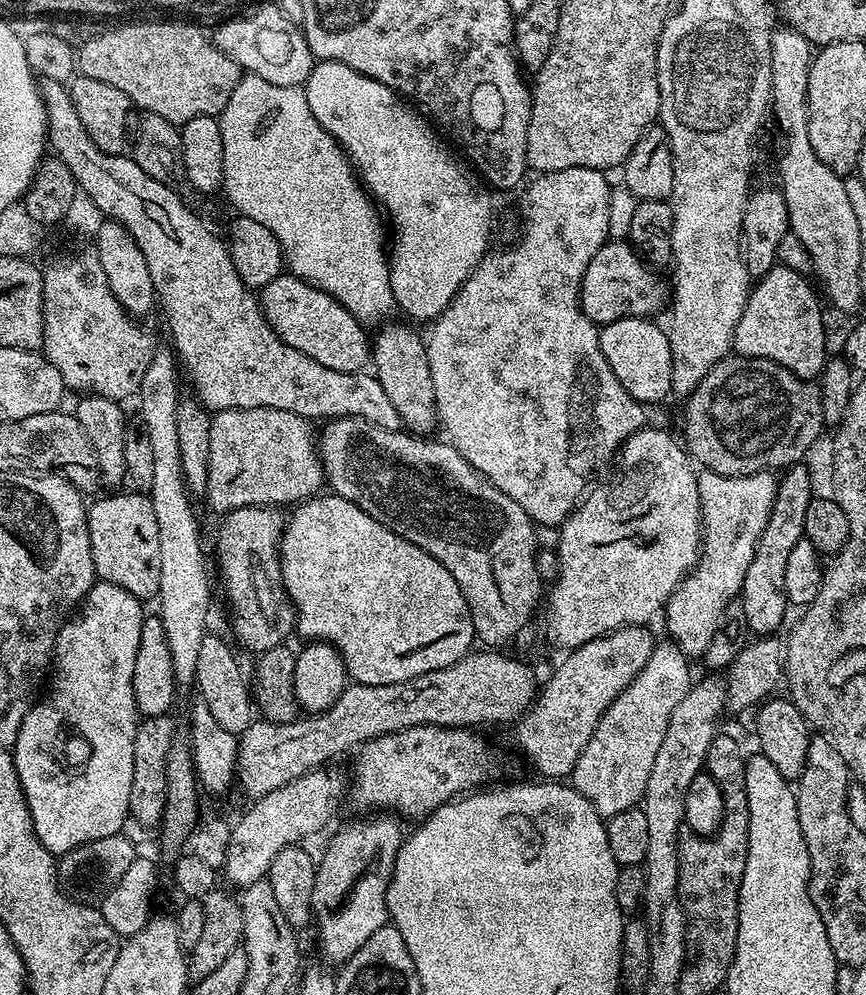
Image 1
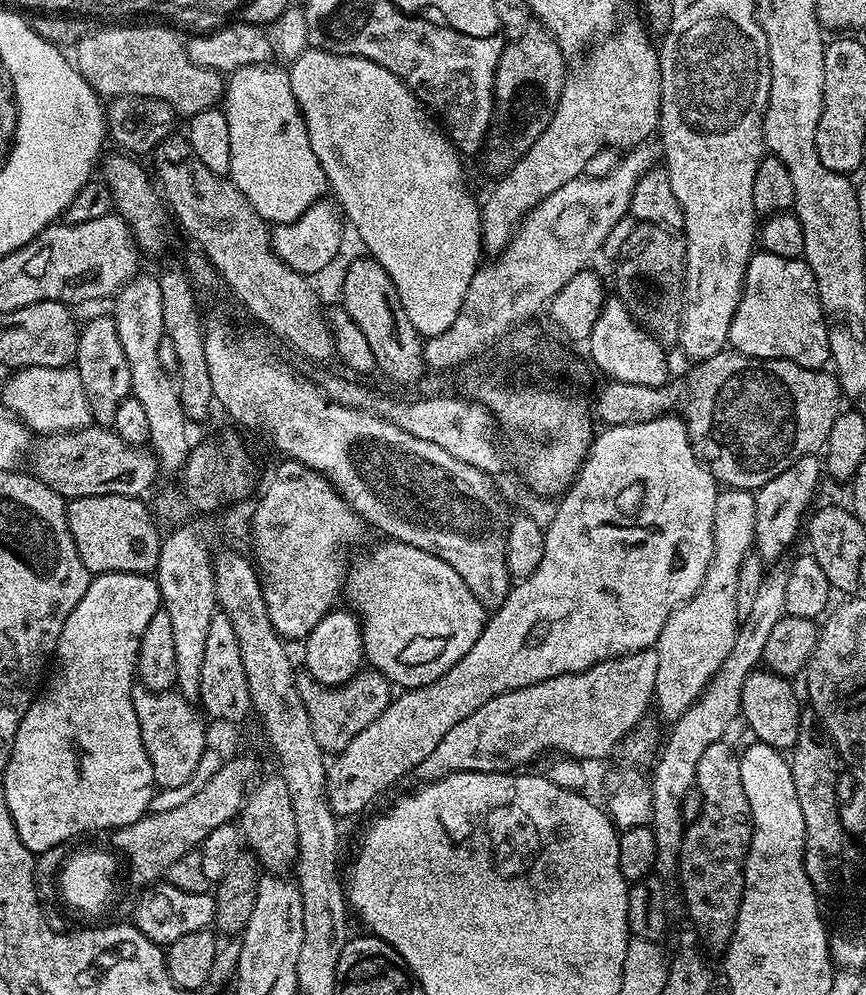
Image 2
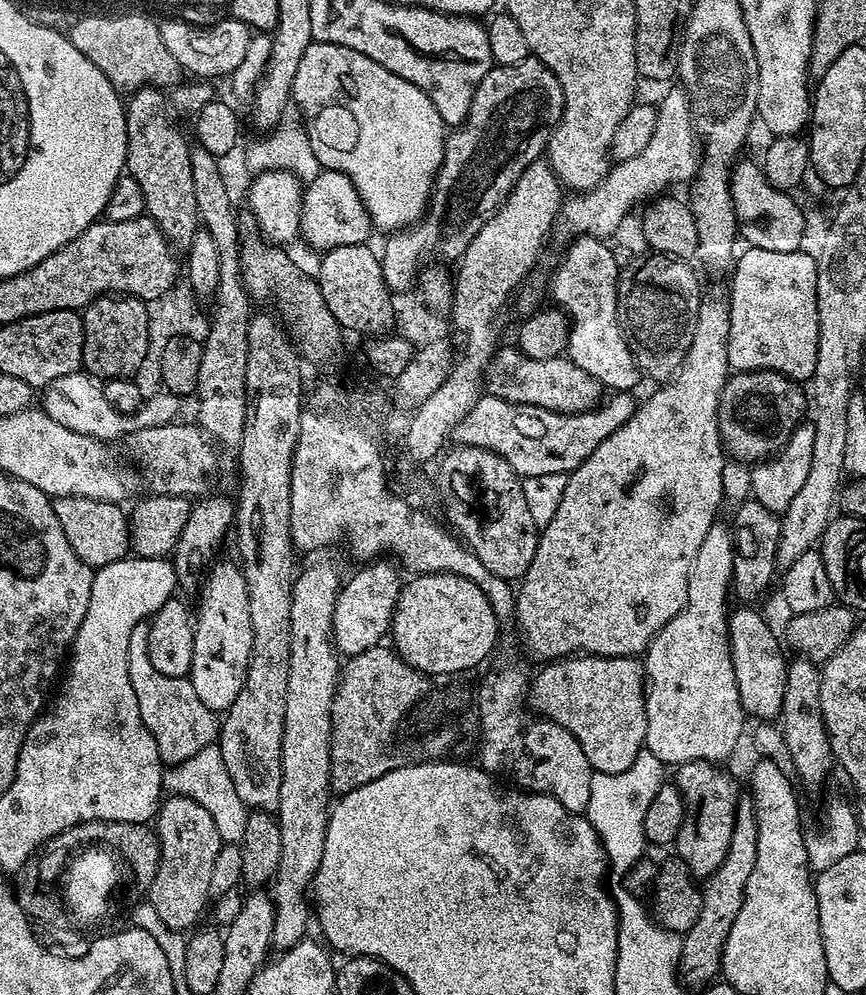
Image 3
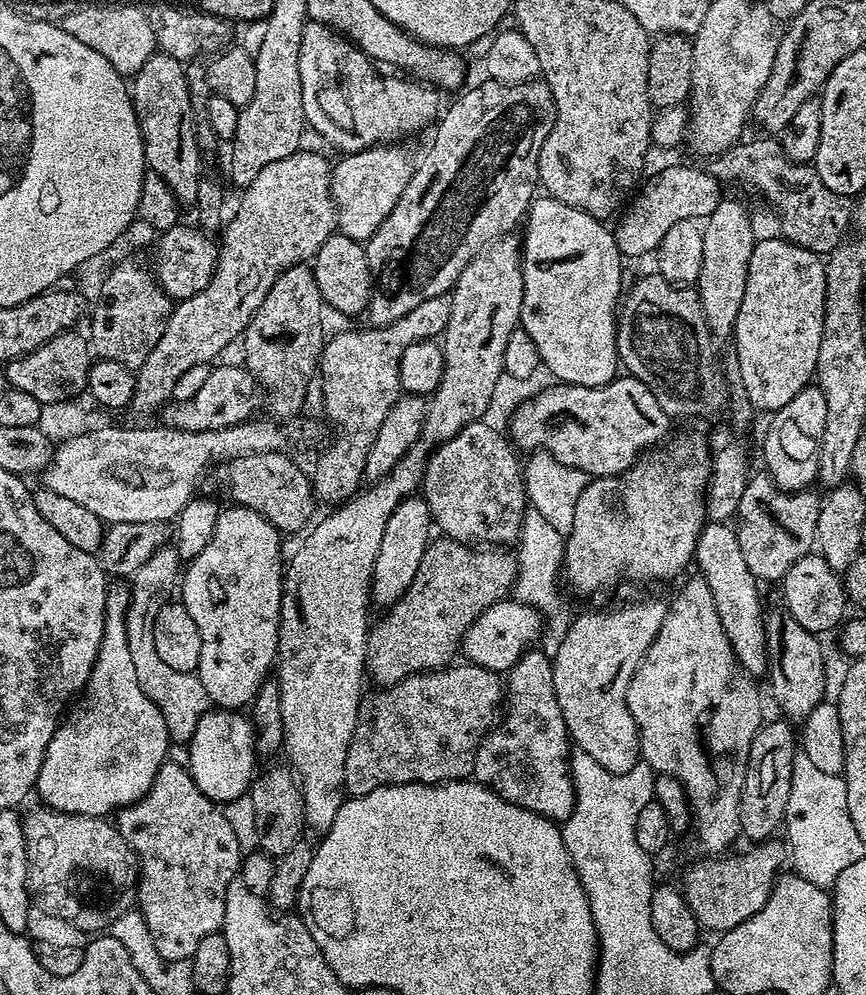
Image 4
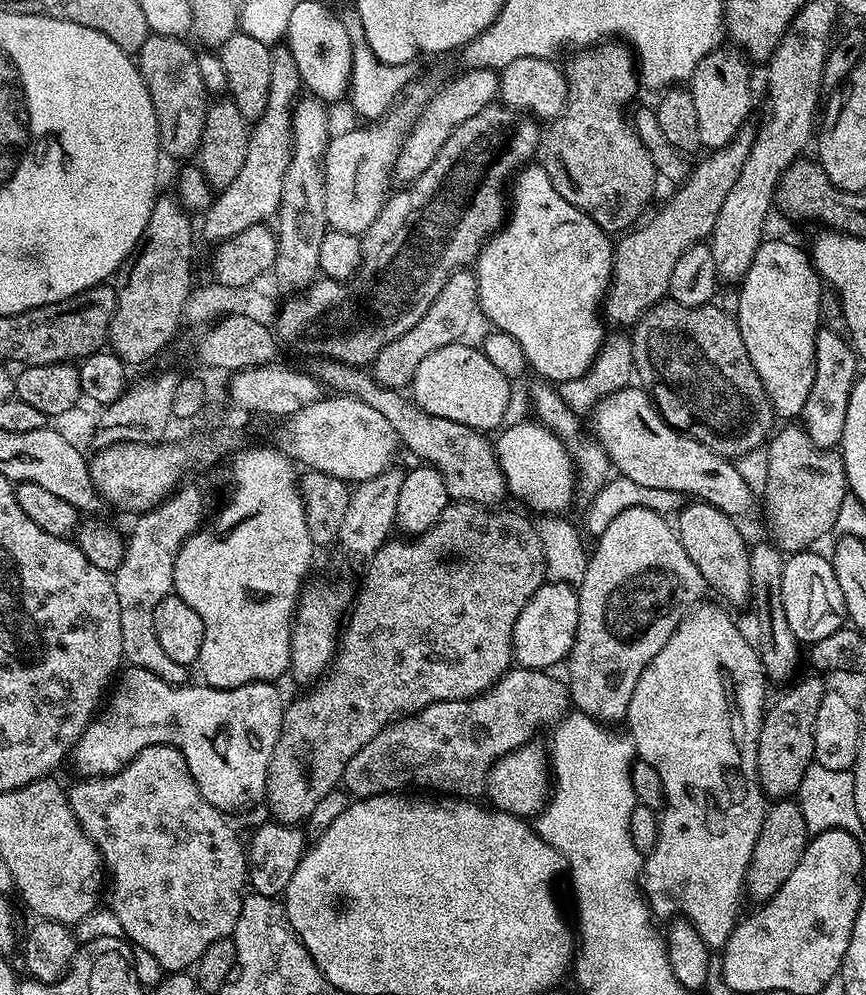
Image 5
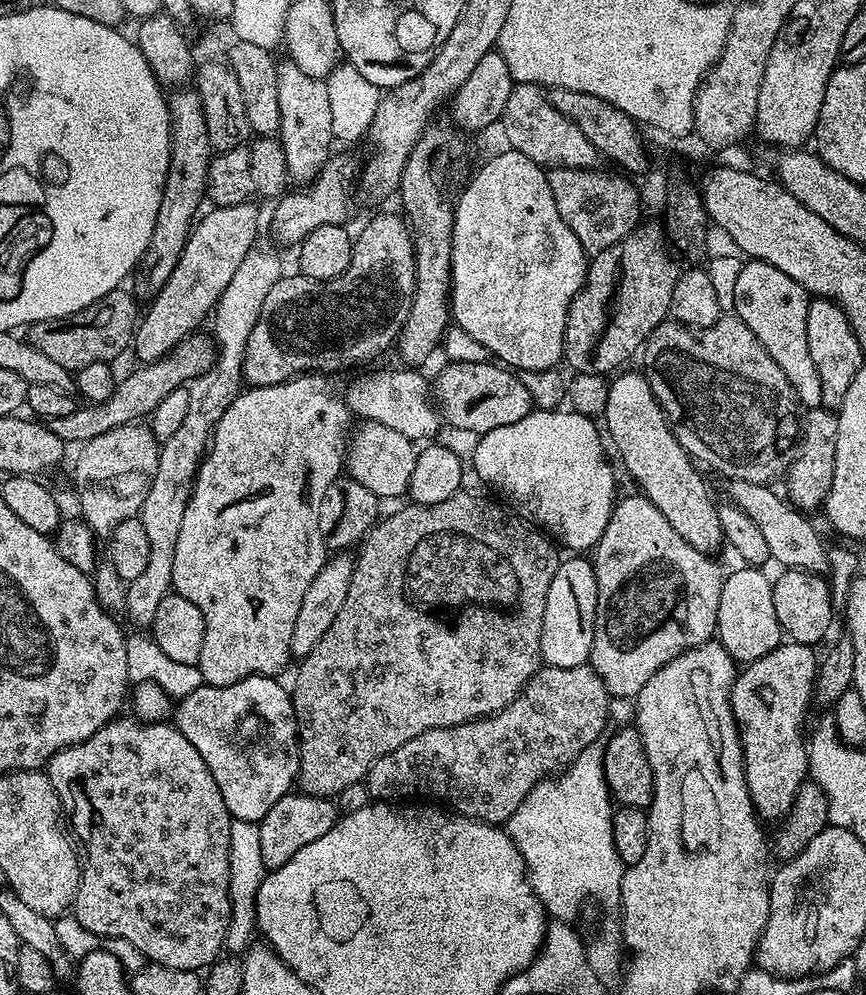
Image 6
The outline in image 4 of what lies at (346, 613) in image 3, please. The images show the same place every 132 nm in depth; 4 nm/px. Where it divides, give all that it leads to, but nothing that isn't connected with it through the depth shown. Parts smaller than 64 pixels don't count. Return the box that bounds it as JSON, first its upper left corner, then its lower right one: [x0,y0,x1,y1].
[370,494,434,606]

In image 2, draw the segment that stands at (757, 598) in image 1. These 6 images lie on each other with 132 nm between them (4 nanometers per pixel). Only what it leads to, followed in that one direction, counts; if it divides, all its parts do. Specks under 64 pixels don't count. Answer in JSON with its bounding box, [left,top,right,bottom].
[754,455,822,561]

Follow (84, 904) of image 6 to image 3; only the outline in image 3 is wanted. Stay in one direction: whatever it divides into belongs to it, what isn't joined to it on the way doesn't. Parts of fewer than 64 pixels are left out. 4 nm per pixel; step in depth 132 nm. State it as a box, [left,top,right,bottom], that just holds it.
[146,795,222,930]

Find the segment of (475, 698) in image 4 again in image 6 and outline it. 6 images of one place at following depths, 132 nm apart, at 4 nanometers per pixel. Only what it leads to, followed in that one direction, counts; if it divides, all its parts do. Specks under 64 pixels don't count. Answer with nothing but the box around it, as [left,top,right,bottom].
[366,663,608,825]

